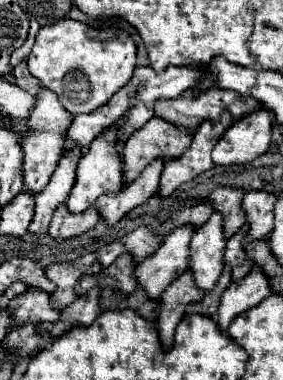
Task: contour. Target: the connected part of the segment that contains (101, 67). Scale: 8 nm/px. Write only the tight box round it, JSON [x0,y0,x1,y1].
[28,17,136,115]

